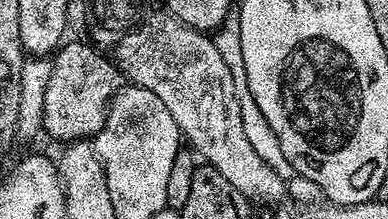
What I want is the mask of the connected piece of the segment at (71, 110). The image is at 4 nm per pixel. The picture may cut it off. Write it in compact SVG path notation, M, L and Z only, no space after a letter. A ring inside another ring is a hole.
M67 40L53 54L54 70L44 91L42 129L61 143L93 138L102 130L108 103L122 88L124 77L113 62L102 55L93 44Z

